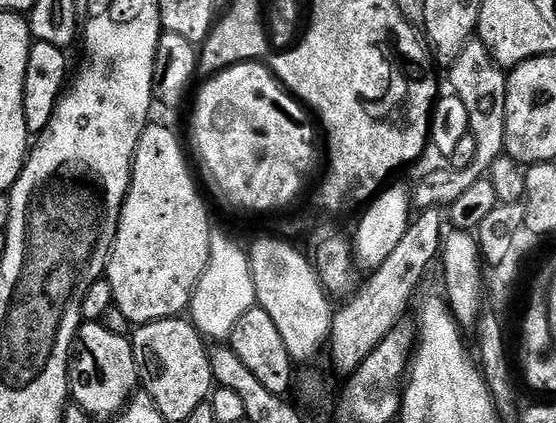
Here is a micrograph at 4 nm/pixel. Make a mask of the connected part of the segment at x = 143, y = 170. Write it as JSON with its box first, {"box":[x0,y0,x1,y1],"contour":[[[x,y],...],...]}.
{"box":[106,123,214,326],"contour":[[[149,123],[132,159],[132,185],[120,211],[116,241],[108,256],[106,279],[112,287],[115,311],[120,311],[132,326],[171,320],[189,311],[192,295],[203,277],[210,258],[210,242],[214,225],[208,221],[208,208],[188,173],[184,148],[180,140],[164,124]]]}

